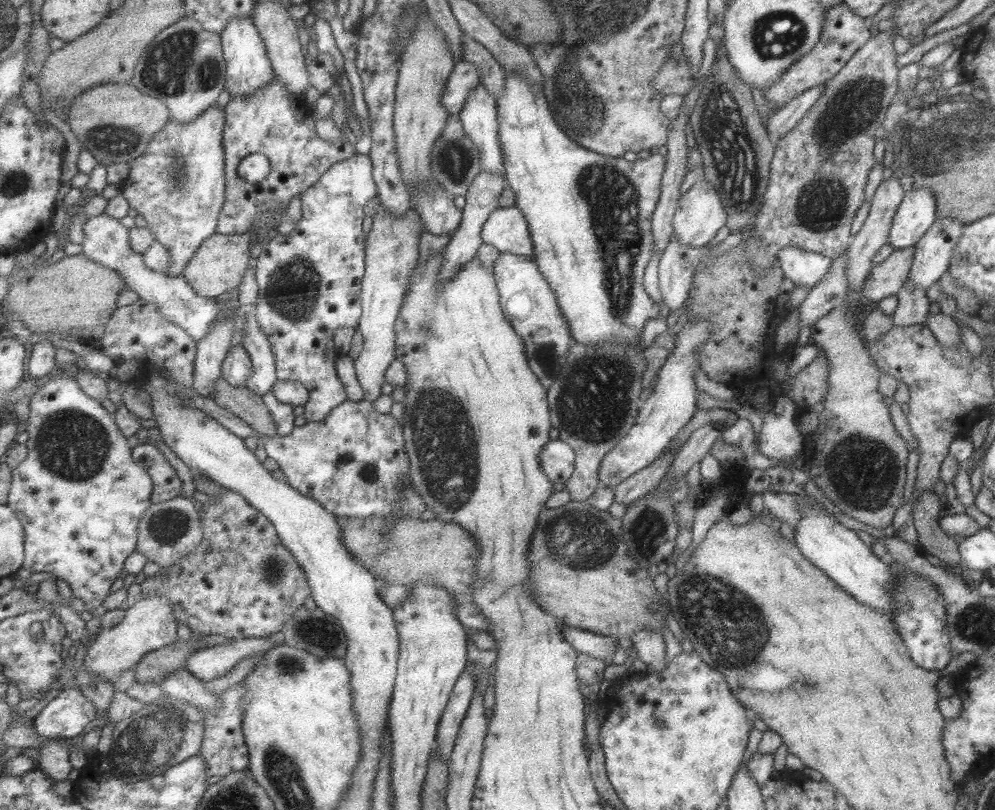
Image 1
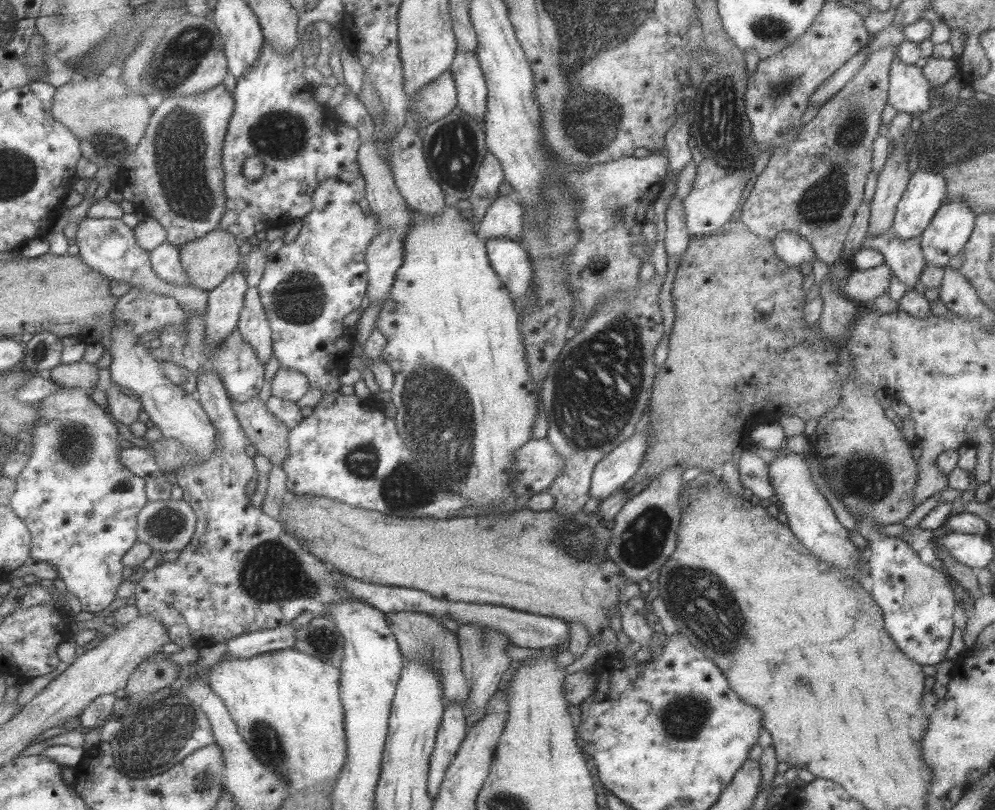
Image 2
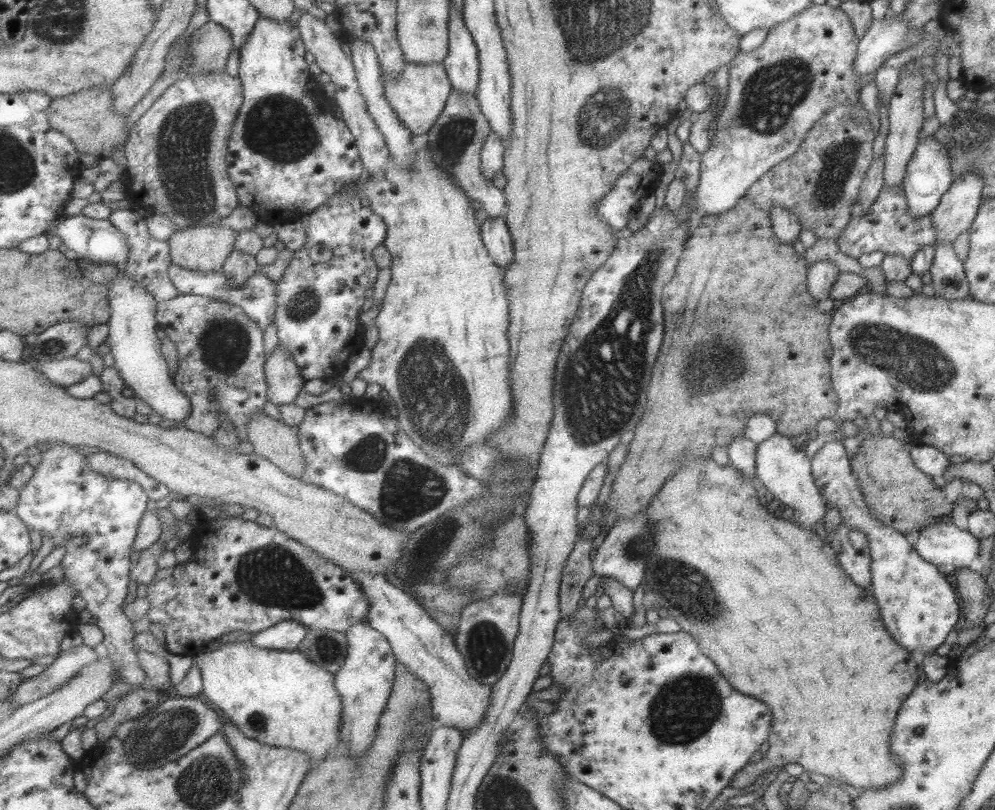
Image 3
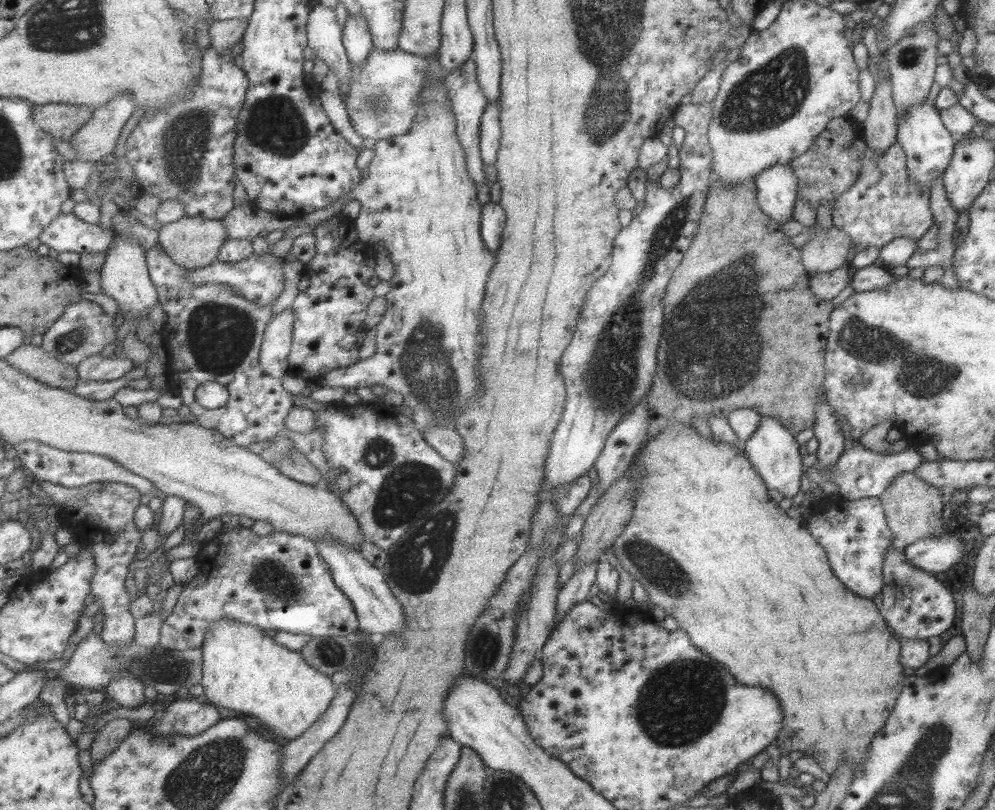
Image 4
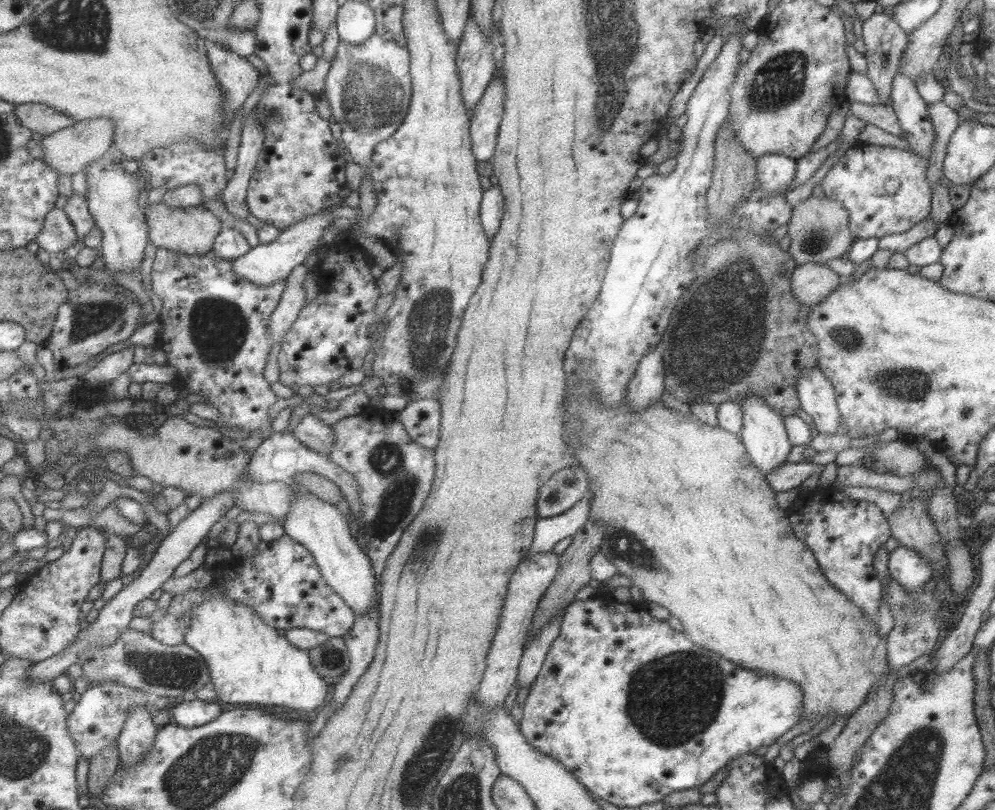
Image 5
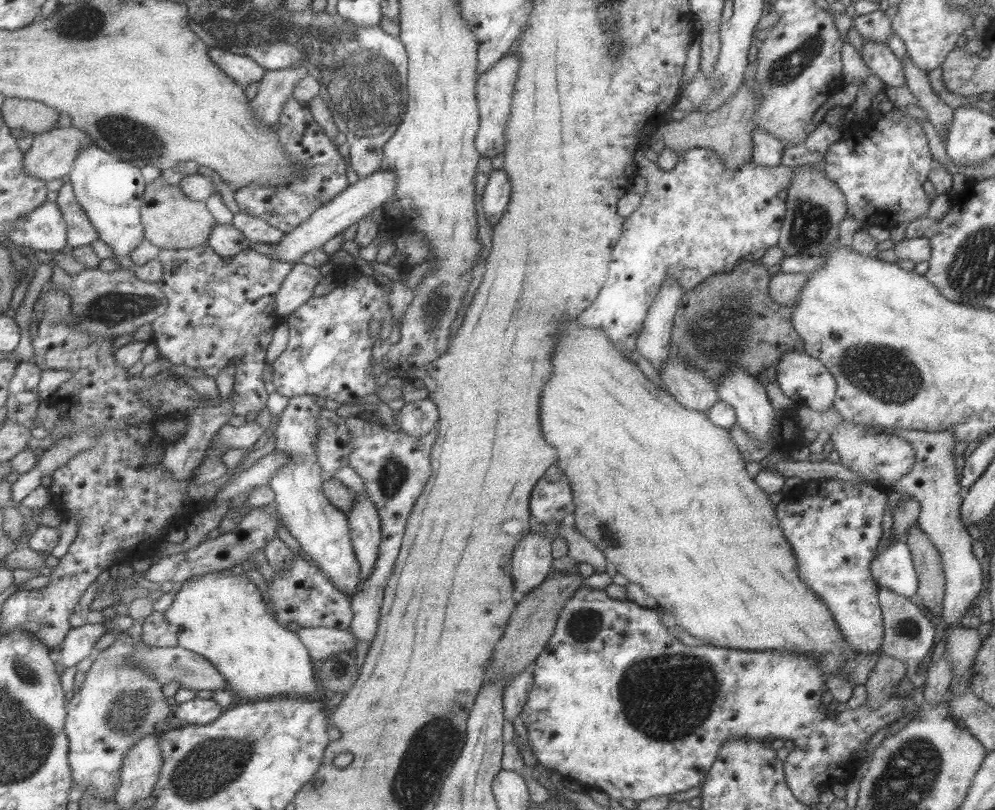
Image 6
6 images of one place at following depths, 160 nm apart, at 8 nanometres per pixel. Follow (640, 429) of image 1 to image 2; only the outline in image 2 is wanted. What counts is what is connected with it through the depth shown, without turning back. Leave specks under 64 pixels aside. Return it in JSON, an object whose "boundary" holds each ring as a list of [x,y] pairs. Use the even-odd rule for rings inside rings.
{"boundary":[[[648,426],[633,433],[594,466],[590,478],[590,498],[602,500],[609,497],[616,488],[622,488],[634,476],[643,458],[649,433]]]}

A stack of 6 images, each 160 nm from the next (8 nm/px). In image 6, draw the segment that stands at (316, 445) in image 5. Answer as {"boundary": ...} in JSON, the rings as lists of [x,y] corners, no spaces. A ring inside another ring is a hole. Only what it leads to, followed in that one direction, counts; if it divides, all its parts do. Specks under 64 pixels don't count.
{"boundary":[[[323,408],[318,427],[319,464],[324,470],[325,478],[333,479],[336,472],[350,466],[354,440],[347,418],[339,416],[335,410]]]}

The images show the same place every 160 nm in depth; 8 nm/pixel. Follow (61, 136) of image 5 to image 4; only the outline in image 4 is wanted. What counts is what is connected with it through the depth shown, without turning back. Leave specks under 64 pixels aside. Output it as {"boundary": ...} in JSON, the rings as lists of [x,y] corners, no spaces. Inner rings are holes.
{"boundary":[[[124,92],[116,96],[111,102],[100,106],[94,110],[93,118],[69,140],[72,148],[78,155],[78,160],[83,162],[100,162],[109,156],[115,148],[117,148],[117,142],[121,138],[121,132],[127,124],[127,120],[133,116],[135,112],[136,102],[134,96],[130,92]]]}

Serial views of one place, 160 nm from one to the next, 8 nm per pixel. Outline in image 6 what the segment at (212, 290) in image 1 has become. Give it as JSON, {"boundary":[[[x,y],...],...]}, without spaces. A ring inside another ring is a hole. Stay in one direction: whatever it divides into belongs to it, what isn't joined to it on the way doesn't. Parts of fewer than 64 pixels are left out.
{"boundary":[[[167,173],[146,185],[142,202],[142,221],[146,226],[146,237],[162,249],[190,249],[207,245],[214,232],[215,216],[209,212],[205,201],[191,200],[180,184],[165,184]]]}

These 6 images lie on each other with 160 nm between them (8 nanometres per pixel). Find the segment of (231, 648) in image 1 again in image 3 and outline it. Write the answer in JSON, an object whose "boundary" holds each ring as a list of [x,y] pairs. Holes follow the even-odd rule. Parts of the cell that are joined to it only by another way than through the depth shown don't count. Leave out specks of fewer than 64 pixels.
{"boundary":[[[297,620],[281,621],[270,629],[253,634],[254,645],[266,649],[297,650],[310,631],[308,626]]]}

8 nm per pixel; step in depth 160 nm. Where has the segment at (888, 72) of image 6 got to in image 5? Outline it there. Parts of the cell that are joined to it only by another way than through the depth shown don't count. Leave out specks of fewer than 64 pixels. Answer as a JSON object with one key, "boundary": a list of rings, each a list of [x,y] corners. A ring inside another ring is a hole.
{"boundary":[[[900,67],[891,79],[890,102],[899,121],[899,137],[905,139],[913,149],[912,153],[927,157],[932,151],[934,130],[930,116],[926,112],[926,102],[916,91],[913,81],[910,81]]]}

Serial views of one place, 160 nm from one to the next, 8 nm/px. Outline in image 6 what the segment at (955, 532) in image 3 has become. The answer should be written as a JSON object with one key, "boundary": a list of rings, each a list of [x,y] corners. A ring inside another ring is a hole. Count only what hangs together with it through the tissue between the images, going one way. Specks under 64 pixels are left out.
{"boundary":[[[894,542],[887,546],[879,554],[876,554],[870,562],[869,574],[878,588],[888,588],[889,592],[899,596],[913,596],[918,585],[917,575],[913,568],[910,550],[905,542]]]}

